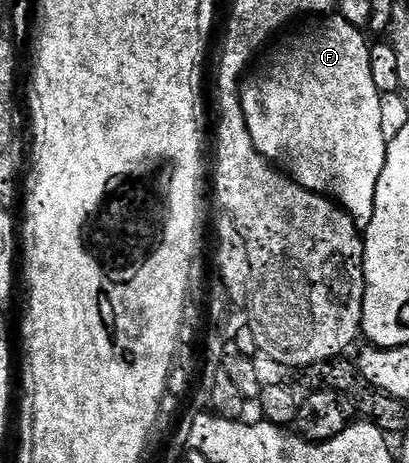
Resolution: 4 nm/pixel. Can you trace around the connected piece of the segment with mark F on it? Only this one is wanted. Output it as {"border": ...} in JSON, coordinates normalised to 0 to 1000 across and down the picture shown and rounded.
{"border":[[[795,37],[778,50],[785,50],[778,58],[719,84],[692,86],[687,102],[670,106],[667,121],[592,177],[584,203],[599,276],[645,343],[741,408],[812,430],[861,469],[875,495],[890,495],[907,486],[917,460],[917,408],[949,322],[934,285],[934,203],[917,192],[907,166],[907,93],[892,86],[895,69],[885,60],[831,37]]]}

